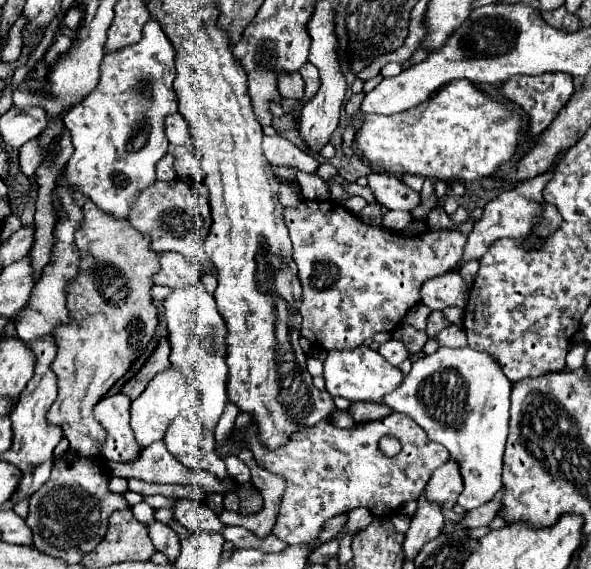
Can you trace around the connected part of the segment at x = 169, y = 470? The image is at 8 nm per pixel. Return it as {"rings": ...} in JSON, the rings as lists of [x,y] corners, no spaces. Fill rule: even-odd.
{"rings":[[[164,439],[146,447],[138,461],[134,461],[134,463],[108,461],[108,469],[112,471],[112,477],[126,477],[126,479],[140,477],[150,483],[180,483],[180,485],[198,483],[204,487],[206,493],[224,493],[226,491],[226,487],[212,473],[190,471],[188,467],[178,463],[164,447]]]}

